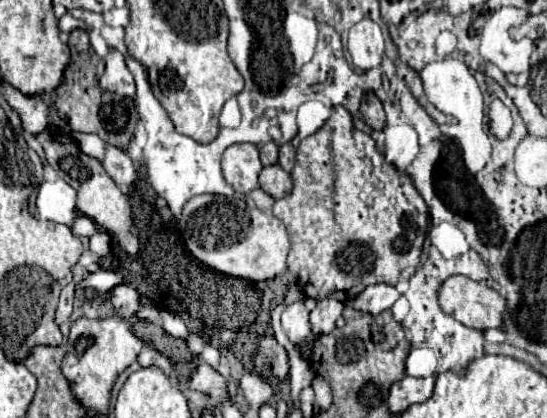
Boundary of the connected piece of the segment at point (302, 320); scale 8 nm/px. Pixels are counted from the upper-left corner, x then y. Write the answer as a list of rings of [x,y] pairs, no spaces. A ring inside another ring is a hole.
[[[304,297],[294,301],[294,303],[290,303],[284,309],[282,327],[284,327],[286,335],[290,337],[290,341],[296,343],[296,345],[314,339],[314,335],[310,331],[310,323],[308,323],[308,309],[304,305]]]

